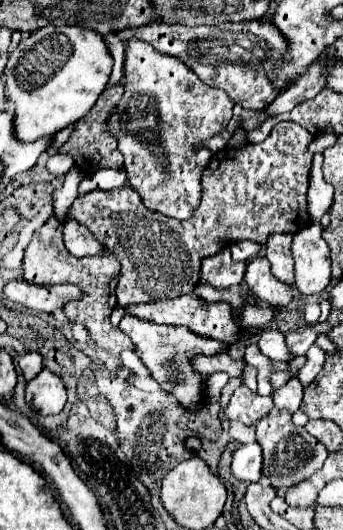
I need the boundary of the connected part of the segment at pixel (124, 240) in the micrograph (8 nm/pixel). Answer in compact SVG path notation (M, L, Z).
M282 121L278 123L266 141L262 143L248 143L238 149L224 149L212 155L208 167L204 169L204 195L200 201L198 211L192 219L180 221L164 217L152 209L146 209L138 191L130 185L114 189L114 191L92 191L86 195L78 195L70 207L70 215L86 225L90 233L116 255L122 265L122 277L116 287L116 297L120 307L132 307L140 303L172 299L178 295L192 293L200 279L200 261L202 257L218 253L226 243L254 239L256 243L266 243L268 235L272 233L296 233L304 229L308 219L306 209L306 189L308 189L308 173L312 167L312 155L306 149L312 141L312 135L292 123Z

